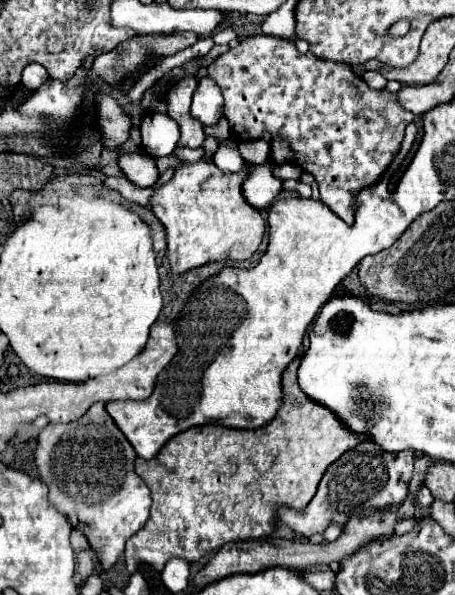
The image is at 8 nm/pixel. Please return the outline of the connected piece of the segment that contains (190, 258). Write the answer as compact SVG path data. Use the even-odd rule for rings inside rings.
M199 159L195 163L183 161L175 169L173 179L155 191L155 195L151 197L151 209L165 227L167 259L173 273L185 273L209 261L221 261L221 259L243 261L243 259L249 259L257 251L265 233L265 219L261 211L249 205L243 195L243 183L249 177L251 167L253 167L251 163L245 163L239 173L227 173L227 171L221 171L213 163L213 159Z

